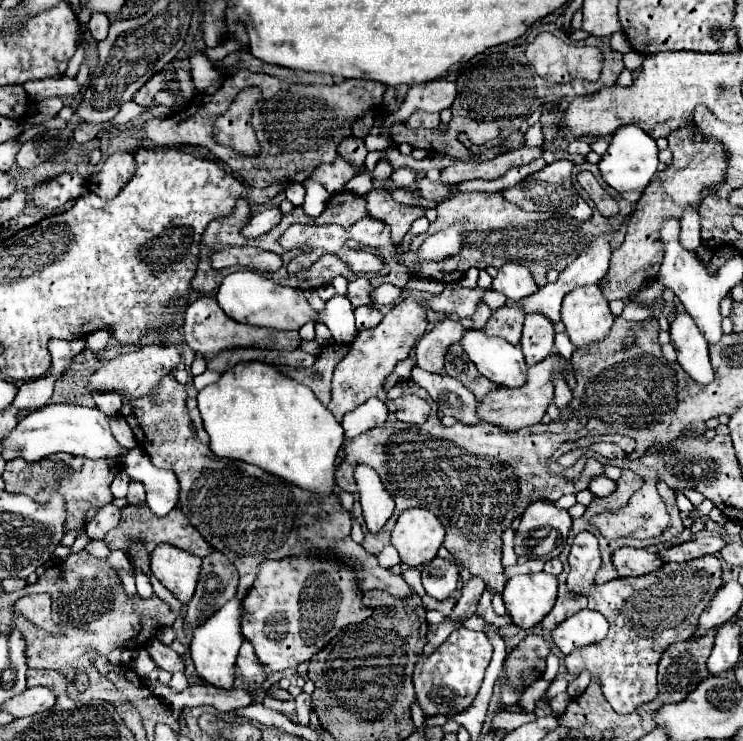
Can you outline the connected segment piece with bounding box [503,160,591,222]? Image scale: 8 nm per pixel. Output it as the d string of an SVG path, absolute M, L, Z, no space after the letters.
M557 160L553 164L547 164L543 170L535 172L533 176L527 176L521 184L517 184L515 188L509 188L503 192L503 196L521 206L523 210L529 212L559 212L559 214L569 214L575 220L589 220L591 218L591 208L589 204L579 196L577 188L571 182L571 172L573 172L575 164L571 160Z

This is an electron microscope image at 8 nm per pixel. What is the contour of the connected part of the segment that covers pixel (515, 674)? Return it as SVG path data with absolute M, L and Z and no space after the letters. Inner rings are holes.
M531 634L509 654L507 666L503 672L505 682L501 688L501 704L517 702L519 694L515 692L515 688L529 686L537 676L543 674L545 658L549 652L551 652L549 642L539 634ZM523 672L527 674L525 678L519 676Z

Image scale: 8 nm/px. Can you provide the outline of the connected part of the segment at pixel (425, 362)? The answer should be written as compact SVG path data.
M443 320L439 326L435 326L431 332L427 332L417 348L417 366L433 374L441 374L445 370L445 352L453 342L459 342L461 332L465 328L453 320Z

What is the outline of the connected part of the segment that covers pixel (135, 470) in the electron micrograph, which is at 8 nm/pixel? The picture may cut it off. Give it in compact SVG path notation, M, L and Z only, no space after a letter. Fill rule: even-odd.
M133 448L125 456L123 470L131 476L131 480L137 480L145 486L147 506L155 516L163 518L173 506L177 506L179 484L175 474L171 470L155 468L141 448Z

